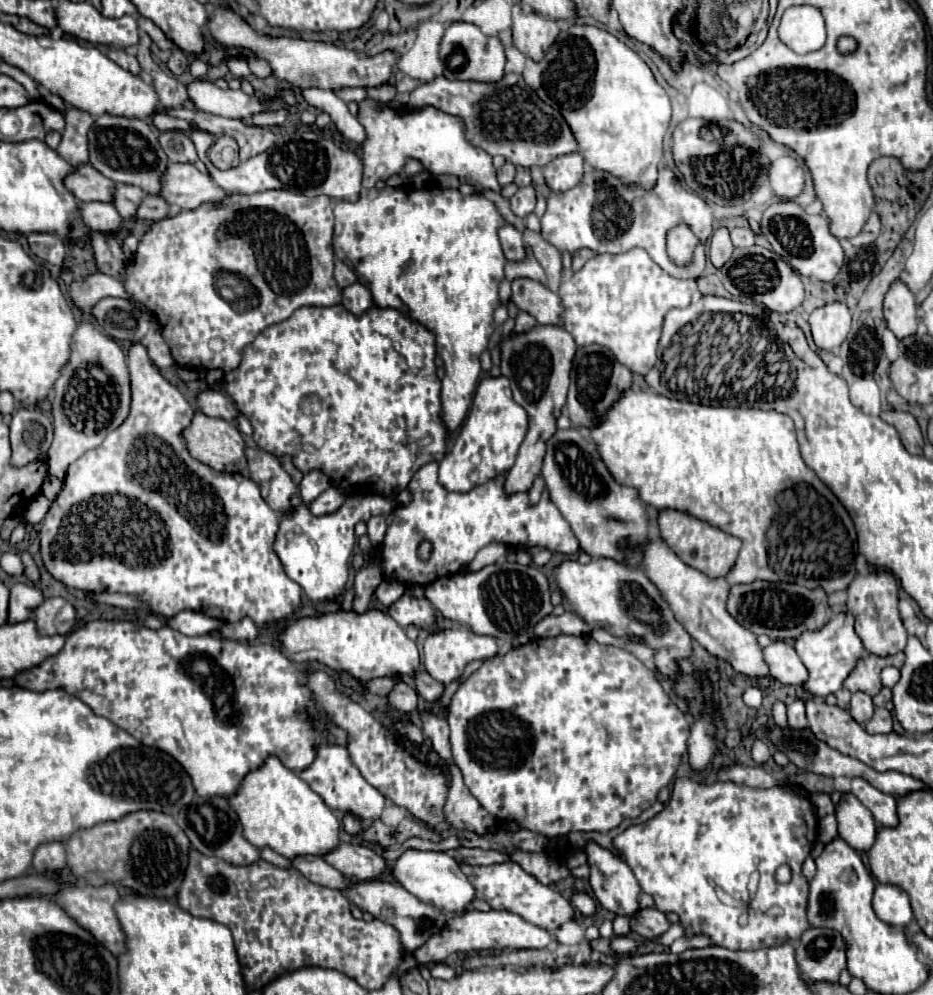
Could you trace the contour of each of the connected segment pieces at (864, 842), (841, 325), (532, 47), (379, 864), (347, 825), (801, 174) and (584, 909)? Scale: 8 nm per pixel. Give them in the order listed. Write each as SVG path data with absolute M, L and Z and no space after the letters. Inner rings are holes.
M851 792L841 796L835 806L835 816L839 824L839 838L843 838L849 846L861 852L867 852L873 846L877 834L873 814Z
M833 302L817 308L809 316L813 340L821 350L835 350L843 344L851 330L851 312L845 304Z
M521 4L513 6L513 46L523 54L527 54L529 58L541 60L545 52L551 48L551 44L555 42L557 34L559 34L559 24L555 20L543 18L537 12L523 12Z
M341 842L341 848L337 848L337 852L329 852L329 856L321 858L333 864L339 872L353 876L355 880L371 880L387 872L385 860L363 844Z
M347 814L343 818L343 828L345 828L347 834L355 836L357 832L361 832L361 818L359 816L353 816L353 814Z
M793 156L777 158L769 170L769 182L777 196L785 200L793 200L801 194L805 184L805 168Z
M575 892L575 894L571 896L571 902L573 902L573 906L575 906L583 916L595 914L595 900L593 900L589 894L585 894L585 892Z

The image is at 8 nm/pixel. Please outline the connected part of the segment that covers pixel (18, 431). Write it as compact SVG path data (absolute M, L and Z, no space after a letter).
M19 408L13 414L9 428L13 448L11 462L15 466L23 466L47 456L53 440L53 424L43 412L35 408Z

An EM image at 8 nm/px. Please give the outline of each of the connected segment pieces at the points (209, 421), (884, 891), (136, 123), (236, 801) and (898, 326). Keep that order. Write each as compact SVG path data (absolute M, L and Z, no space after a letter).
M195 412L193 420L189 424L189 428L185 428L185 432L181 432L187 450L193 458L197 458L199 462L211 466L217 472L239 472L243 474L247 470L247 458L245 458L245 442L239 434L239 428L227 420L221 418L209 418L203 412Z
M877 884L873 892L873 910L879 920L897 928L905 928L913 920L907 892L893 884Z
M103 114L95 120L89 130L89 164L97 168L105 178L113 182L133 184L145 190L147 194L155 196L161 188L159 172L165 170L169 158L165 156L163 148L159 146L157 132L149 126L147 120L129 120L123 116L109 116Z
M267 756L261 768L255 768L253 772L247 772L237 788L237 792L229 798L233 810L239 816L239 822L243 826L243 836L257 848L269 846L277 854L283 854L285 858L295 858L303 854L325 854L333 850L339 844L339 820L333 816L333 812L325 806L321 796L317 796L305 780L301 780L293 770L285 768L277 756Z
M901 280L893 282L885 294L885 322L887 328L901 340L917 330L917 306L911 290Z

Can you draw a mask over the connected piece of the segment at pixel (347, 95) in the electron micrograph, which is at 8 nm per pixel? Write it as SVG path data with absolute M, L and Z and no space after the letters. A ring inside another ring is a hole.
M339 88L335 94L345 102L361 102L367 98L363 88Z

